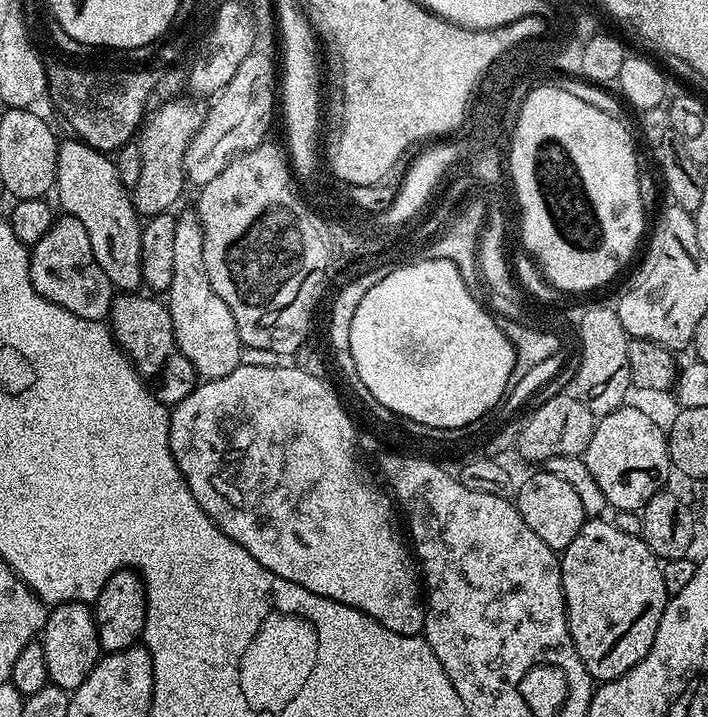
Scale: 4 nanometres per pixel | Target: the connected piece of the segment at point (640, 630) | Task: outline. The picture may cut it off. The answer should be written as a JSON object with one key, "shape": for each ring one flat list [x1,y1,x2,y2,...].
{"shape":[[608,518,585,519,574,542,562,550,560,577,570,638,593,681,616,680,654,646,658,622,670,599,661,561,643,538,625,534]]}

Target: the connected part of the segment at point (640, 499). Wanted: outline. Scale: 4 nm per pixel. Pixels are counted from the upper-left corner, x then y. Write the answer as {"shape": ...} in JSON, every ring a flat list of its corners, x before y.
{"shape":[[621,406,596,421,594,438,586,446,583,459,598,482,605,501,621,512,640,512,654,498,665,491,668,472,673,471,672,459,668,456,668,437,663,427,659,428,640,408]]}

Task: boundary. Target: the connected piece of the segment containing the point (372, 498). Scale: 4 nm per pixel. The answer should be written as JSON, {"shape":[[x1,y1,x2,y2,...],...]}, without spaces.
{"shape":[[241,362,237,368,230,370,230,374,222,378,197,383,196,389,186,394,186,398,175,404,170,412,170,450,174,454,174,462,182,478,188,483,190,494,194,494,198,506,202,506,208,517,226,535,234,538,238,546,242,546,249,554,254,554,254,558,258,558,258,562,262,562,266,570,278,574,278,578,286,578,286,582,294,582,310,590,310,594,318,594,322,598,330,598,334,602,342,602,346,606,356,608,359,612,374,618,382,626,386,626,386,630,394,630,394,634,419,636,424,630,426,611,426,600,422,595,422,576,418,571,413,549,402,531,393,497,387,491,379,492,364,477,365,469,359,468,353,459,352,450,357,445,357,436,351,432,348,420,337,407,336,399,333,399,332,392,324,384,323,379,312,377,295,366,271,368,268,364]]}

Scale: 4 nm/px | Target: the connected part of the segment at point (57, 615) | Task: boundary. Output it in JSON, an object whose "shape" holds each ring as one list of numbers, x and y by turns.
{"shape":[[84,602,55,605,49,611,48,620,44,624,42,643,49,681,59,688,69,690,82,686,82,682,86,682,90,670,94,670,97,660,102,655,93,609]]}

